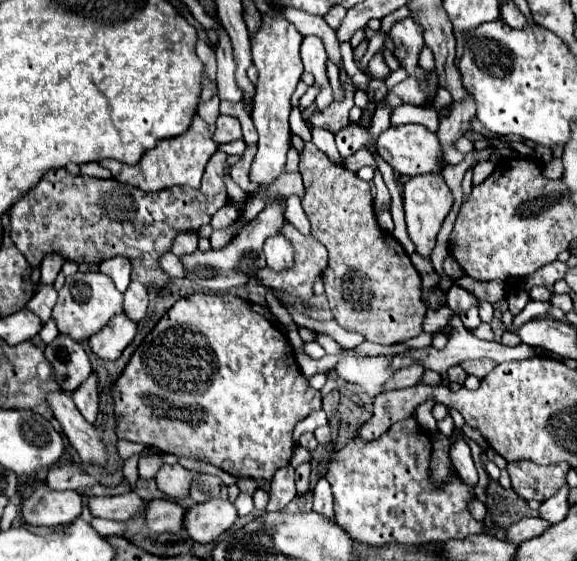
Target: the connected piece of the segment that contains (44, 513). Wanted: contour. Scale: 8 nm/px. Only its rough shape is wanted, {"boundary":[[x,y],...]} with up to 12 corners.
{"boundary":[[33,483],[21,503],[29,525],[59,527],[81,515],[83,495]]}

